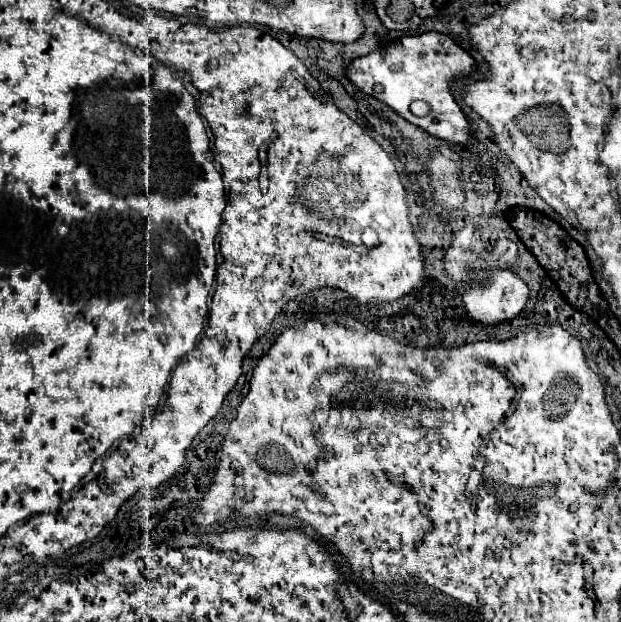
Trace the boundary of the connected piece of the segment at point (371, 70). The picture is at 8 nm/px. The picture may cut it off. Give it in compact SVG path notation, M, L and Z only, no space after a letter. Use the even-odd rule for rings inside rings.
M427 31L421 35L403 37L397 43L387 45L385 49L377 47L375 51L353 59L345 69L345 75L359 91L375 95L379 101L387 103L393 111L397 111L403 119L411 121L413 125L425 129L427 133L439 139L461 145L461 143L471 143L475 139L469 131L469 121L467 117L463 117L463 111L455 103L449 87L451 79L471 73L473 67L475 67L473 57L465 49L461 49L451 37L437 31ZM375 85L383 85L385 93L375 93L373 91ZM417 99L425 101L431 107L425 117L415 117L409 111L409 105Z

